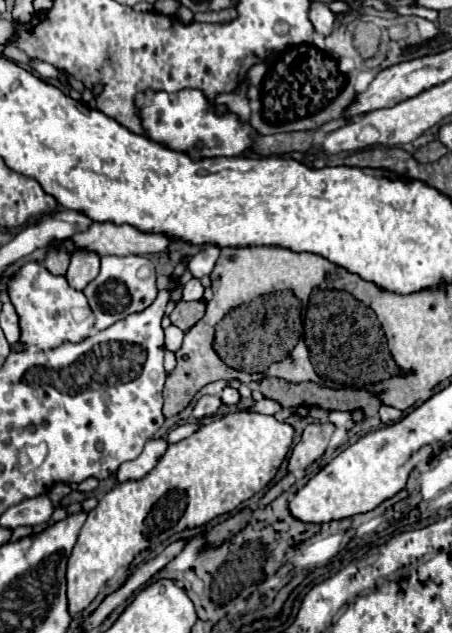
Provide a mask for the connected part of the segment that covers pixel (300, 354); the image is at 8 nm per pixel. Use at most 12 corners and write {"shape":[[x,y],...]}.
{"shape":[[303,340],[281,362],[273,362],[263,376],[289,382],[319,380]]}

